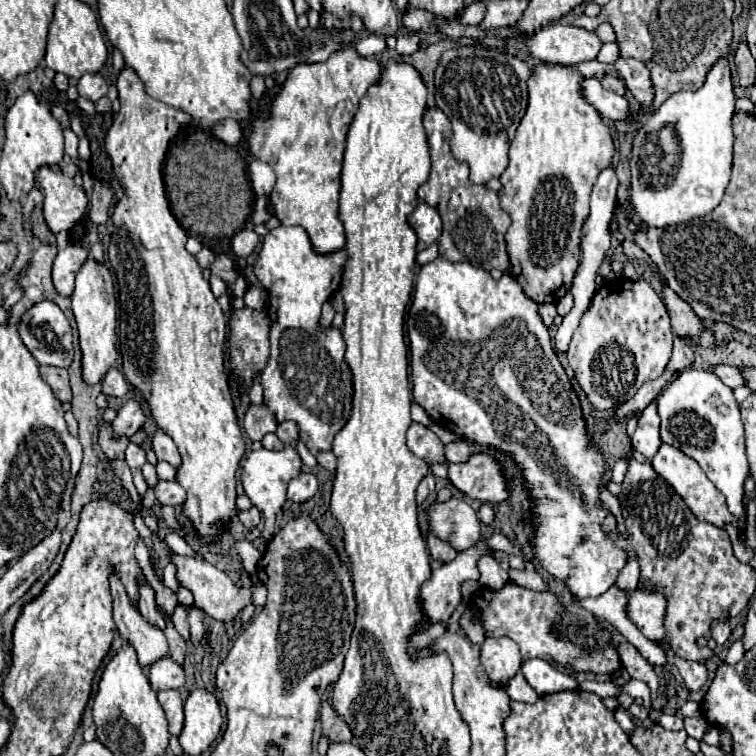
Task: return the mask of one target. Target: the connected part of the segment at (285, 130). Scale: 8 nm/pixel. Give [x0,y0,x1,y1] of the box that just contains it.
[248,44,380,254]

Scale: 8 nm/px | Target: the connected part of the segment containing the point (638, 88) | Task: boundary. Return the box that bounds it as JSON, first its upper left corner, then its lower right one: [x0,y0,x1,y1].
[614,58,654,112]

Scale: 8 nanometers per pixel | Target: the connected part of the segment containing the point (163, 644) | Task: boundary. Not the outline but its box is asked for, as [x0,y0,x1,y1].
[110,576,170,668]

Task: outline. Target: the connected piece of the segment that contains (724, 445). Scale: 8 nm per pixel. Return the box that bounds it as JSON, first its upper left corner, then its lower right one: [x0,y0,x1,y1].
[656,370,748,518]

